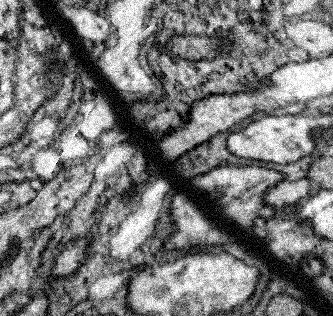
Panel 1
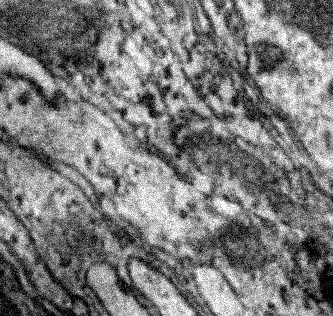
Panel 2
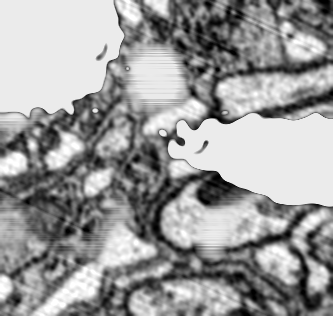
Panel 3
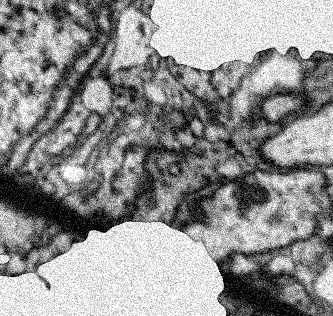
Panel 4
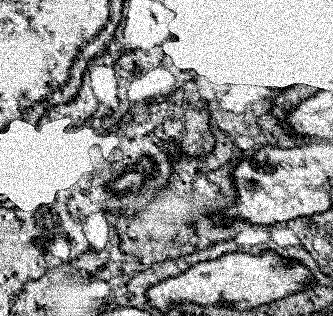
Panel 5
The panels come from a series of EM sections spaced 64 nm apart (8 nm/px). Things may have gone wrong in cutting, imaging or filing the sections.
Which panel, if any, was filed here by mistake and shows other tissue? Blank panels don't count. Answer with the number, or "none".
2

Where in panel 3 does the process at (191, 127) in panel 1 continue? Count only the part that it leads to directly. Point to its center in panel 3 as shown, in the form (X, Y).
(238, 98)

